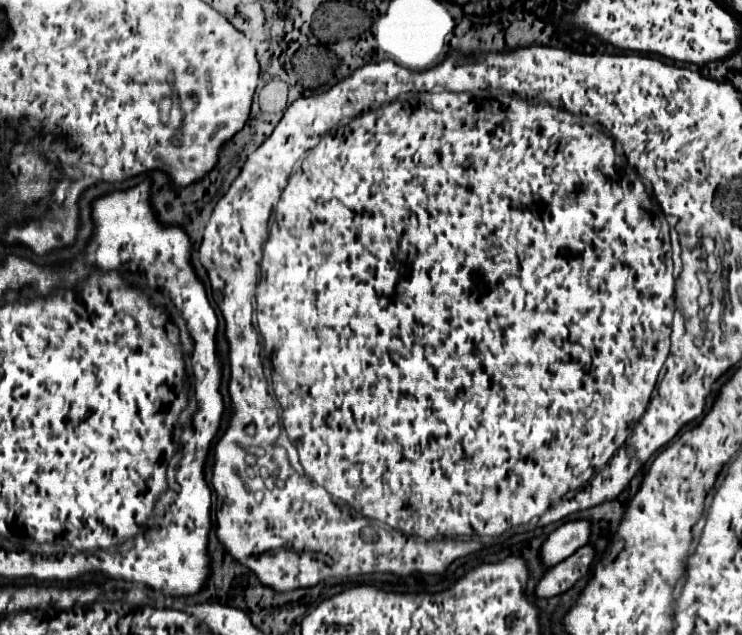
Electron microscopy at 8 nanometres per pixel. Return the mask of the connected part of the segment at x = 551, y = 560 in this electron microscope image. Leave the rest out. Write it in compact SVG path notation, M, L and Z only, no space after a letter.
M586 520L566 522L560 528L552 530L540 546L540 560L546 568L566 560L590 538L590 524Z

